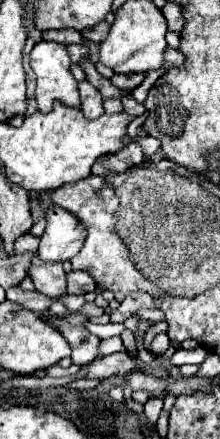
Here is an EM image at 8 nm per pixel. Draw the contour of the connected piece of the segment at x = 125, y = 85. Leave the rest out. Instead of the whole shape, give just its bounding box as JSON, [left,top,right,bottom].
[110,74,144,92]

